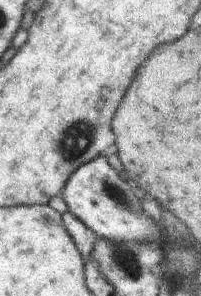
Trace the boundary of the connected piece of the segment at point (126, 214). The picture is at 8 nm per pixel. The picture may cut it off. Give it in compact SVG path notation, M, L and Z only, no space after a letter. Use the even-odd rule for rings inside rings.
M101 155L96 159L82 164L65 183L61 197L68 206L68 212L74 214L89 228L97 234L99 239L107 239L110 241L143 241L150 243L164 242L167 233L162 233L161 229L147 217L141 208L141 192L132 184L130 180L126 181L119 177L117 172L107 162L107 157Z

